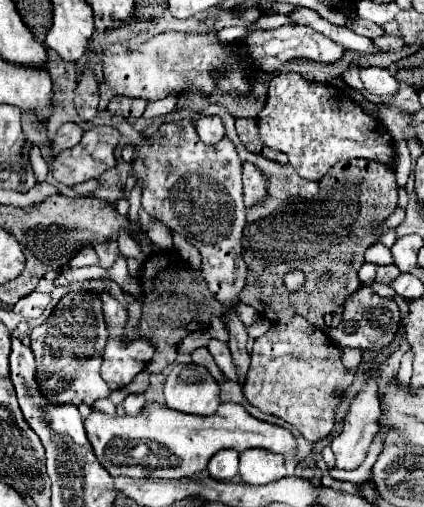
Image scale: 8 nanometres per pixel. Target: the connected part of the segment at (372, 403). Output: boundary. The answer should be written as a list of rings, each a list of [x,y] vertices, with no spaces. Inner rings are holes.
[[[378,371],[372,373],[372,381],[368,385],[364,385],[356,399],[352,401],[348,415],[344,419],[344,426],[342,432],[331,443],[332,451],[335,455],[336,463],[334,469],[356,469],[368,453],[368,447],[378,431],[378,417],[380,417],[380,401],[378,401],[378,383],[376,383],[376,375]]]

